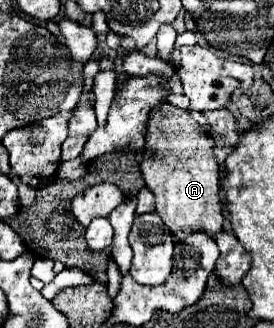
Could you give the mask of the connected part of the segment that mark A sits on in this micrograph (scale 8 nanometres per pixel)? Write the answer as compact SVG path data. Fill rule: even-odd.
M165 104L149 118L147 152L141 162L141 172L147 188L155 194L157 214L183 242L189 234L201 230L211 238L223 232L223 208L219 196L219 164L213 154L213 140L191 116L191 112Z

